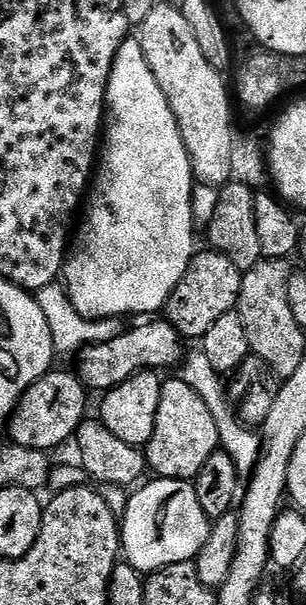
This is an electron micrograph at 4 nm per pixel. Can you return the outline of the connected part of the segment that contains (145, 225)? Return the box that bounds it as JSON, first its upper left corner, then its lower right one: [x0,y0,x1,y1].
[61,38,197,320]

